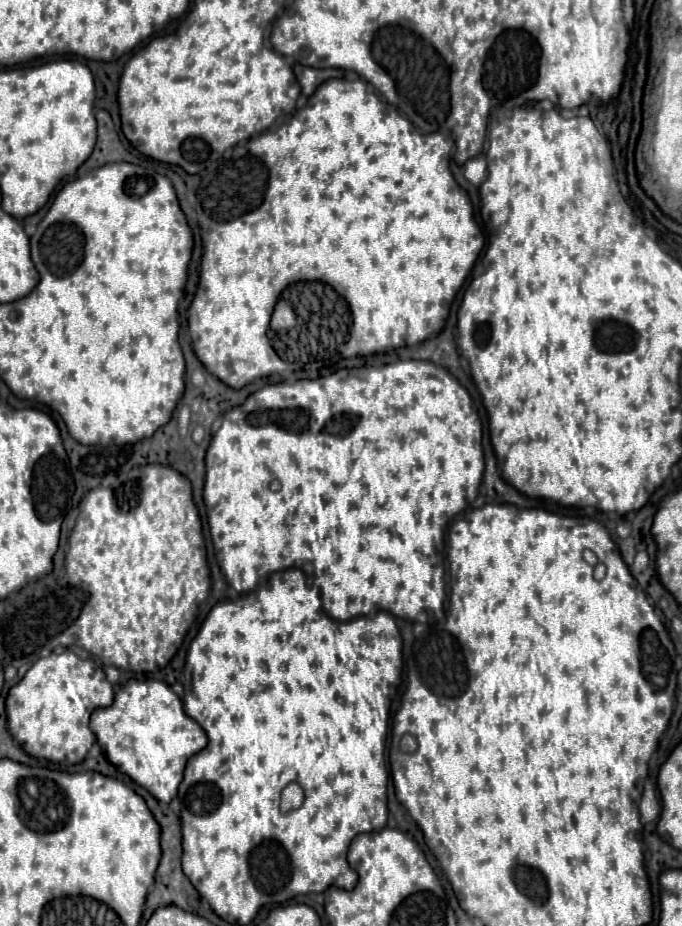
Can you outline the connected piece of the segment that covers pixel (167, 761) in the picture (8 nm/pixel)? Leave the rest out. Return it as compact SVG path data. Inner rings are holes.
M129 680L109 708L93 712L91 730L109 762L165 804L177 796L189 758L209 742L203 728L183 712L179 696L159 680Z

